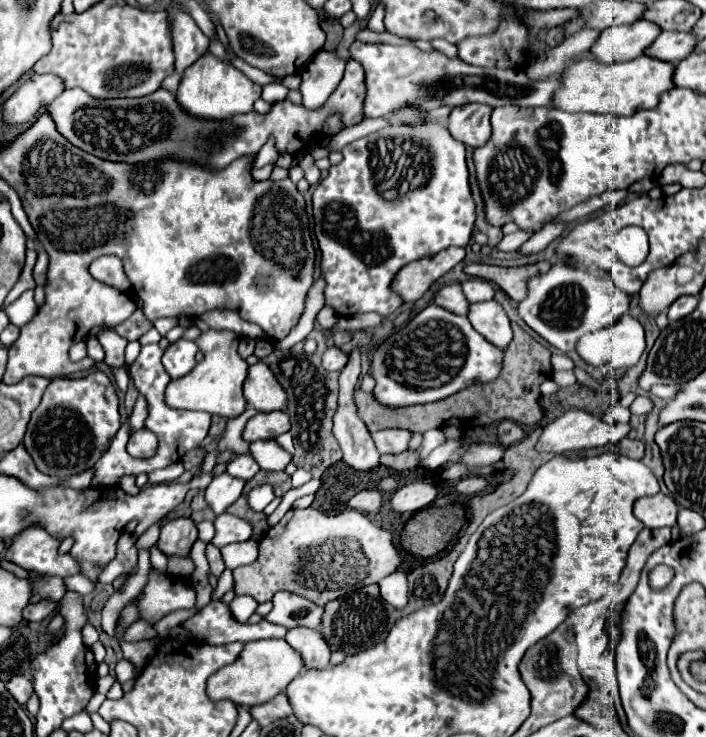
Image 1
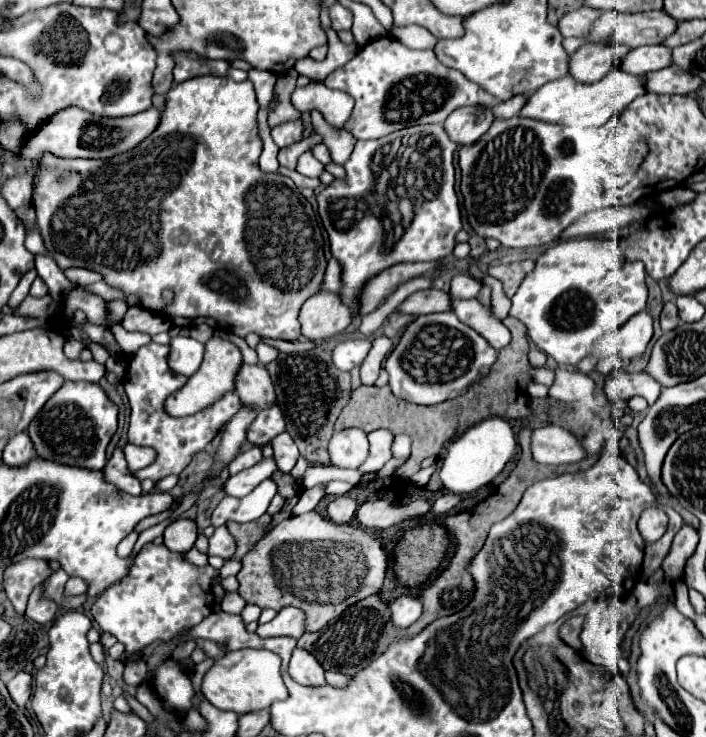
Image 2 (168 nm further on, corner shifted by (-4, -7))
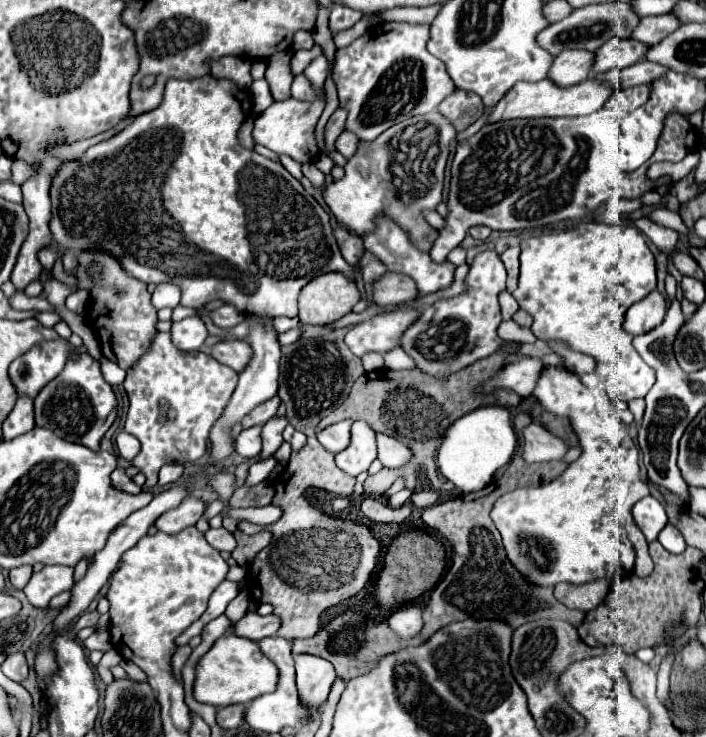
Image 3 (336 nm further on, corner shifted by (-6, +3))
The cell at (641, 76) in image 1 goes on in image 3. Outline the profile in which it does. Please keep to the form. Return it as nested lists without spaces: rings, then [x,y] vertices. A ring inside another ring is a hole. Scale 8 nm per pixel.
[[[542,80],[542,82],[518,82],[514,84],[514,88],[506,94],[506,98],[502,98],[496,106],[490,108],[490,114],[488,114],[488,120],[486,124],[490,122],[500,122],[500,120],[514,120],[514,118],[544,118],[544,116],[584,116],[584,114],[592,114],[596,110],[600,110],[606,100],[610,98],[612,90],[610,86],[602,86],[602,82],[598,80],[584,80],[580,82],[578,86],[572,86],[572,88],[556,88],[554,82],[550,80]]]

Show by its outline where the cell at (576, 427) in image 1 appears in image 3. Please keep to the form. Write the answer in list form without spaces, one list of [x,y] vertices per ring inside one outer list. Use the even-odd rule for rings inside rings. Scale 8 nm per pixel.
[[[532,422],[524,428],[524,448],[522,458],[526,462],[546,462],[546,460],[560,460],[566,454],[568,446],[550,434],[542,424]]]

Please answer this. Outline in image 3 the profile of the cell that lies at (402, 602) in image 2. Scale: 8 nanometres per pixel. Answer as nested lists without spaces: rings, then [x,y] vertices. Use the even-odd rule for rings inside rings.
[[[406,606],[406,608],[394,610],[392,616],[386,620],[386,624],[392,628],[394,634],[398,634],[404,640],[416,638],[420,634],[420,630],[424,628],[422,612],[416,606]]]

